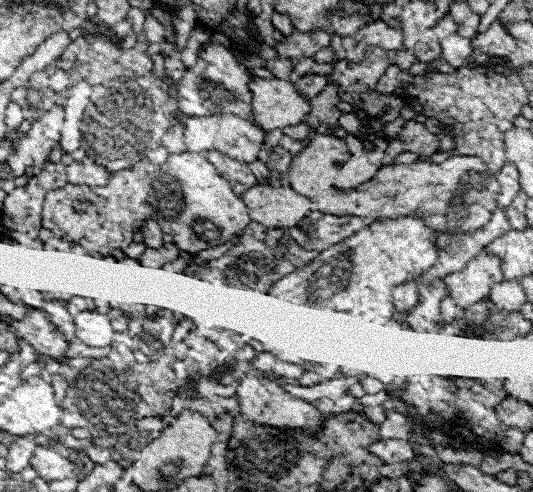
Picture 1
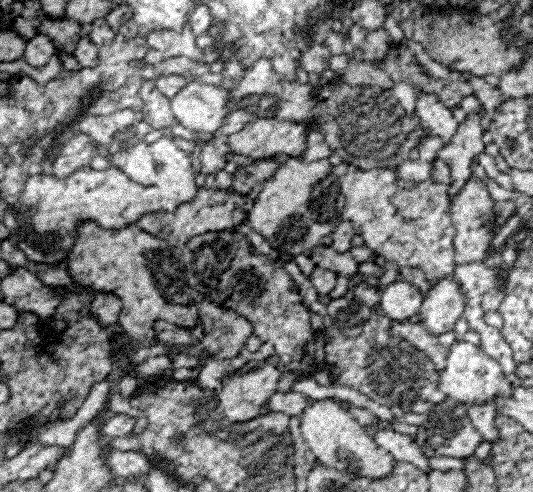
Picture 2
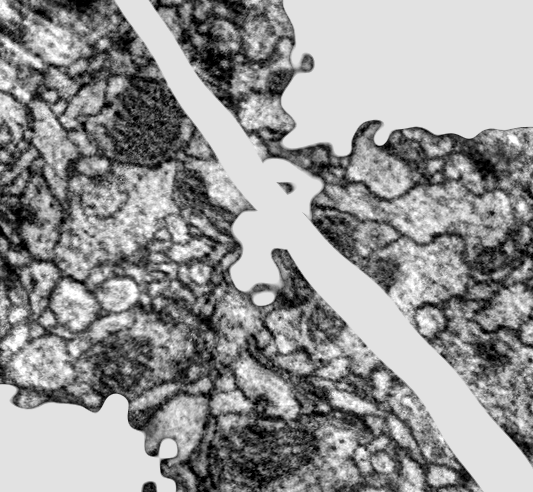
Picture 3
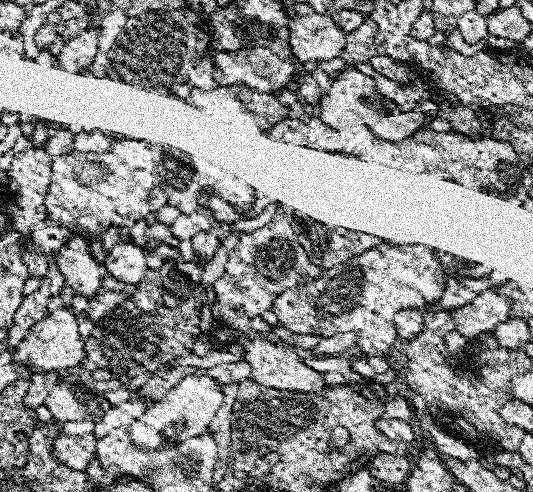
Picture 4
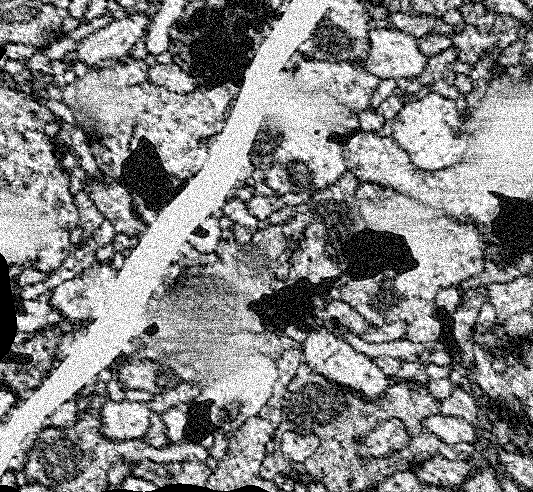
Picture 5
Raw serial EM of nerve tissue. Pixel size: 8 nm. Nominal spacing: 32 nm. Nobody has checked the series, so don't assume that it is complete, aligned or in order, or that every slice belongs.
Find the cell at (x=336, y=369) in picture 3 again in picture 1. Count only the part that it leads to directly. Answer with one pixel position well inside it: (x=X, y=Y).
(x=317, y=374)

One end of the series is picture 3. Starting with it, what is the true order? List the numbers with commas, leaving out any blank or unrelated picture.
3, 2, 4, 1, 5

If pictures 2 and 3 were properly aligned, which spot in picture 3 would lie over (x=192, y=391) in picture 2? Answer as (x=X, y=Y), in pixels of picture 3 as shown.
(x=310, y=425)

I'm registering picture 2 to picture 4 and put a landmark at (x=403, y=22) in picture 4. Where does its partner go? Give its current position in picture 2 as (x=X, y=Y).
(x=107, y=50)

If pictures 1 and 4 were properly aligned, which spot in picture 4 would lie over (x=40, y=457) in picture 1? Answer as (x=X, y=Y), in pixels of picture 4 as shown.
(x=58, y=398)

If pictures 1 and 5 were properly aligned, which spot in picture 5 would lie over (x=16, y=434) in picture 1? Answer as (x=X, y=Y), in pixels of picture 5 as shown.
(x=73, y=316)

